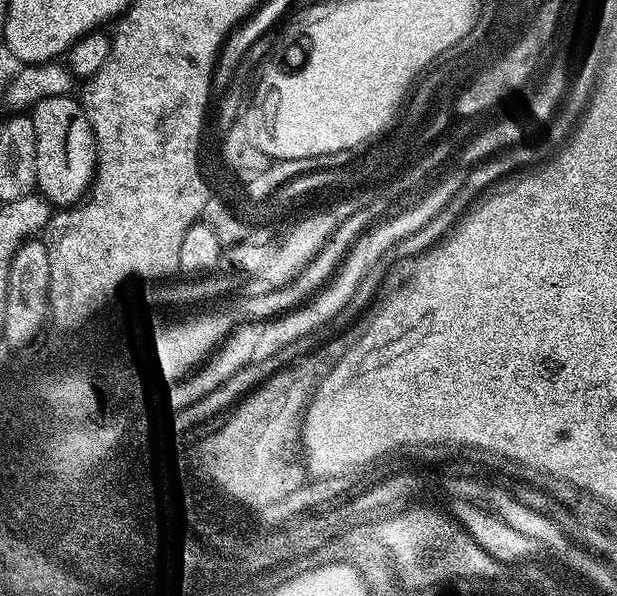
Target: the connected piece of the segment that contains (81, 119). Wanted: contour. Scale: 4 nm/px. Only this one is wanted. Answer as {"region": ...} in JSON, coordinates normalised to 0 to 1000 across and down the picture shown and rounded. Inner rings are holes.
{"region":[[[109,158],[70,166],[47,185],[53,201],[53,221],[60,221],[60,302],[62,324],[75,332],[89,349],[107,349],[123,344],[146,320],[147,305],[154,300],[157,260],[151,215],[135,186],[135,173],[126,163],[115,164]]]}

